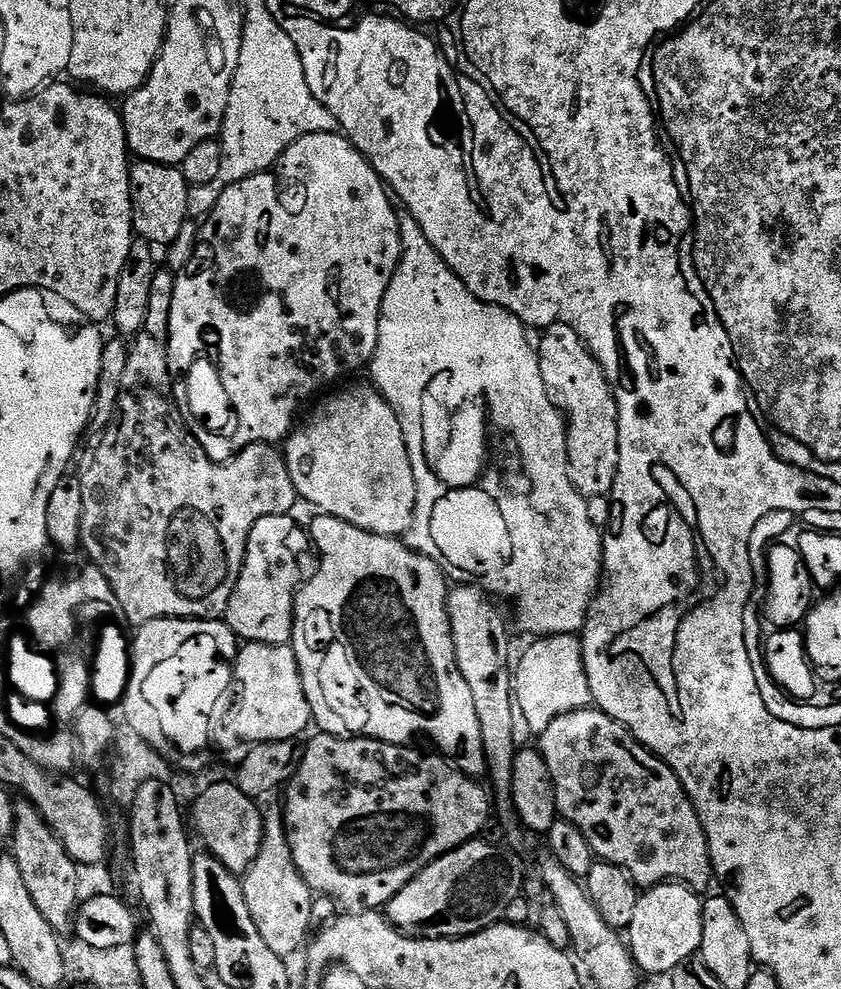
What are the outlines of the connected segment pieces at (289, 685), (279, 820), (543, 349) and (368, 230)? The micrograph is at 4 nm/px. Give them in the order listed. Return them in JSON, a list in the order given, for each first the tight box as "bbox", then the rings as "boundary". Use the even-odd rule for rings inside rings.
[{"bbox":[224,643,313,746],"boundary":[[[245,643],[237,651],[234,662],[240,665],[240,684],[244,684],[244,712],[248,716],[232,716],[232,724],[224,728],[224,740],[232,744],[236,736],[244,736],[244,746],[295,741],[313,723],[311,703],[294,675],[297,671],[291,647],[278,644]]]},{"bbox":[242,811,314,958],"boundary":[[[279,811],[264,816],[258,858],[242,877],[246,910],[262,936],[262,942],[281,958],[289,958],[305,947],[309,939],[308,927],[312,924],[314,893],[301,879],[289,852],[288,835],[284,832],[284,817]],[[305,939],[305,940],[304,940]]]},{"bbox":[538,326,618,498],"boundary":[[[553,326],[543,333],[538,343],[538,359],[542,382],[546,386],[546,394],[552,407],[560,409],[566,417],[568,430],[568,474],[570,482],[580,495],[585,498],[592,496],[607,497],[614,486],[614,478],[618,470],[618,418],[616,399],[612,396],[612,388],[604,377],[604,371],[592,356],[587,344],[572,328]]]},{"bbox":[168,131,400,450],"boundary":[[[335,131],[327,132],[311,132],[309,136],[304,136],[300,140],[295,140],[292,145],[280,156],[280,161],[276,163],[276,167],[266,171],[254,174],[245,180],[239,180],[236,184],[232,184],[218,198],[218,202],[214,206],[214,210],[199,225],[199,235],[196,241],[196,247],[192,252],[191,258],[186,262],[183,269],[176,276],[176,285],[174,286],[174,294],[172,295],[172,305],[170,306],[170,326],[168,327],[168,380],[170,381],[170,395],[175,403],[176,410],[180,414],[180,420],[184,423],[188,433],[196,439],[196,443],[205,450],[213,450],[212,448],[232,448],[231,450],[239,450],[249,448],[251,444],[271,444],[279,445],[288,439],[288,433],[292,431],[297,423],[296,415],[300,412],[300,407],[311,398],[315,392],[320,392],[323,388],[331,389],[335,380],[340,380],[343,376],[348,376],[351,372],[356,372],[359,368],[367,369],[372,362],[372,355],[376,349],[378,336],[378,322],[380,321],[380,310],[384,295],[388,289],[390,278],[396,269],[397,262],[400,260],[400,225],[396,220],[396,212],[392,209],[393,201],[390,199],[389,189],[386,187],[380,176],[368,165],[364,156],[348,141],[347,136],[337,134]]]}]

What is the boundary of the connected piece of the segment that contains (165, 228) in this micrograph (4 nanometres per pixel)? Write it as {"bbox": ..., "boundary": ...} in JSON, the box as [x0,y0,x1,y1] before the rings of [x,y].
{"bbox":[128,159,190,245],"boundary":[[[137,159],[128,173],[132,187],[132,230],[149,245],[171,245],[177,238],[183,224],[189,219],[188,193],[190,186],[184,175],[175,167],[155,164],[149,160]]]}

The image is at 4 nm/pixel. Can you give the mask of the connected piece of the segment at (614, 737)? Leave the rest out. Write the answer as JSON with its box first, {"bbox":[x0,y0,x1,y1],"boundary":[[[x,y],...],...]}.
{"bbox":[538,707,714,894],"boundary":[[[591,707],[579,708],[576,712],[559,716],[554,722],[550,722],[550,726],[546,726],[546,730],[538,738],[538,751],[548,767],[548,777],[552,780],[552,794],[556,799],[556,811],[559,819],[568,821],[583,836],[589,852],[597,861],[613,864],[621,871],[627,872],[629,880],[644,890],[665,882],[679,882],[697,894],[709,891],[709,889],[707,890],[708,883],[713,883],[714,877],[712,863],[708,857],[708,843],[704,837],[704,827],[701,826],[696,811],[693,810],[691,802],[684,794],[684,787],[680,785],[679,778],[657,756],[653,756],[647,748],[625,735],[615,720],[610,719],[606,713],[593,710]]]}

